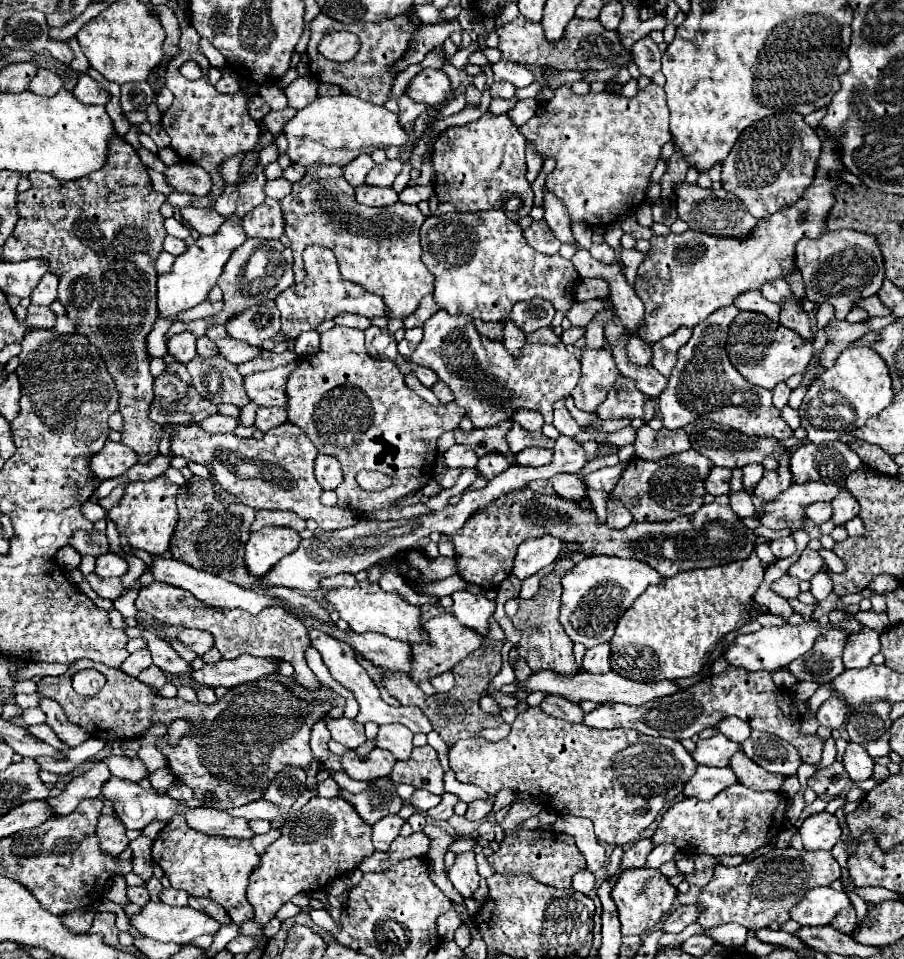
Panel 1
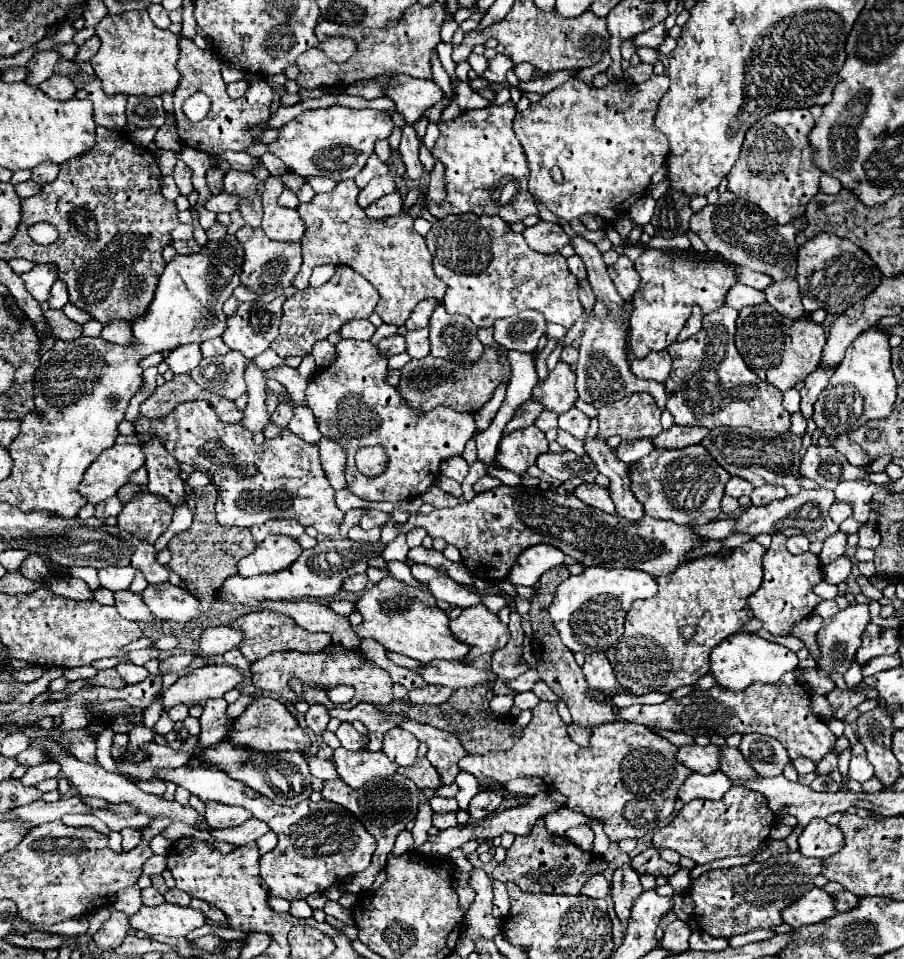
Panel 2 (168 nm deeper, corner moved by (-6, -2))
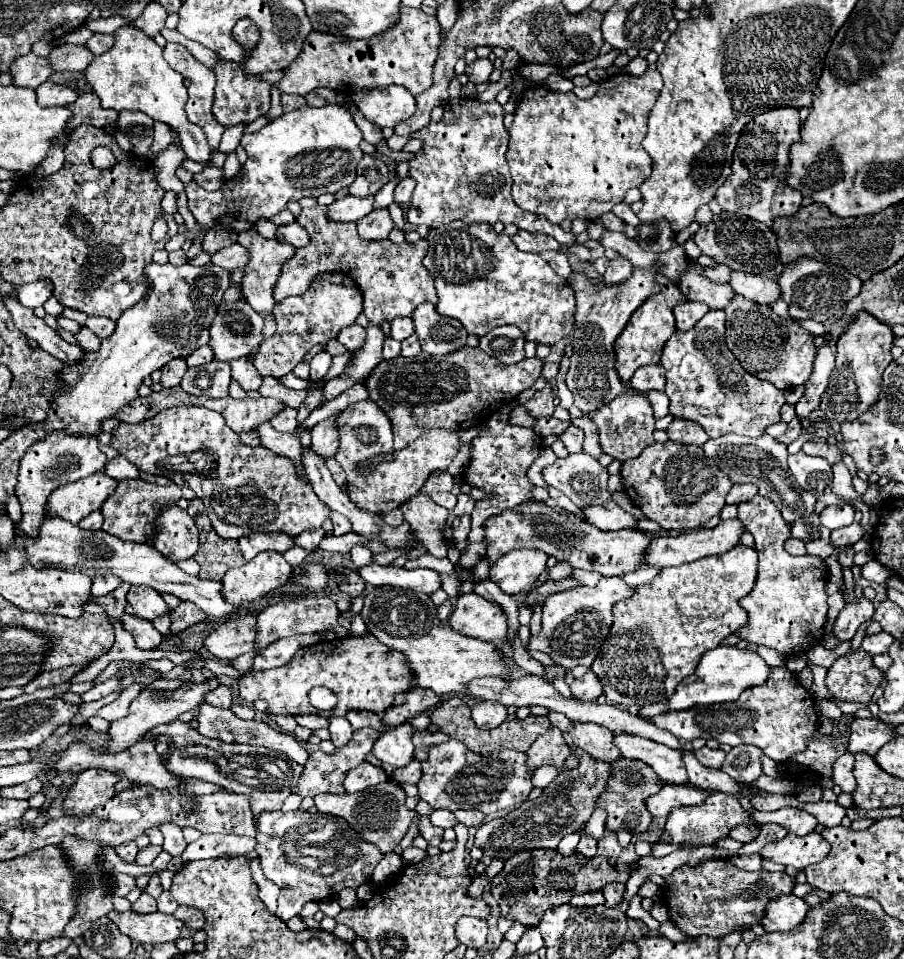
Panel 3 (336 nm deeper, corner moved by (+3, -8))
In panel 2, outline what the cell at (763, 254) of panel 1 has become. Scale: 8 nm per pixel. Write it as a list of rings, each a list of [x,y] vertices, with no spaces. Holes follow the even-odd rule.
[[[646,249],[636,259],[636,271],[642,281],[632,297],[634,313],[630,319],[630,351],[638,359],[646,357],[650,351],[662,351],[672,345],[694,305],[700,305],[704,313],[720,309],[728,289],[736,283],[732,265],[720,257],[714,261],[698,259],[694,249],[688,249],[688,257],[670,257],[660,249]]]

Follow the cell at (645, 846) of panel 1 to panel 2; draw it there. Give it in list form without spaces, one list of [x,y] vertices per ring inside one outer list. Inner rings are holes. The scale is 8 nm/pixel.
[[[622,865],[614,871],[612,877],[612,901],[616,907],[618,917],[622,919],[622,923],[628,923],[630,917],[630,907],[634,905],[634,899],[638,899],[638,895],[642,893],[642,885],[640,885],[640,875],[630,867],[630,865]]]

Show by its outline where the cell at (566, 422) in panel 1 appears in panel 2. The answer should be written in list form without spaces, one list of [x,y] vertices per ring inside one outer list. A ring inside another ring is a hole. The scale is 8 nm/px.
[[[572,407],[570,411],[562,413],[560,419],[558,419],[558,427],[564,429],[566,433],[570,433],[572,437],[584,441],[586,439],[586,433],[588,433],[588,425],[590,425],[590,419],[578,411],[576,407]]]

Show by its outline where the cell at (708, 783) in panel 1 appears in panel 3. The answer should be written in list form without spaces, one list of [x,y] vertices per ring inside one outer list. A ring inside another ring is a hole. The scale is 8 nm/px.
[[[665,785],[657,795],[649,797],[649,813],[653,817],[667,817],[673,807],[685,807],[685,805],[701,805],[709,793],[695,789],[691,785]]]

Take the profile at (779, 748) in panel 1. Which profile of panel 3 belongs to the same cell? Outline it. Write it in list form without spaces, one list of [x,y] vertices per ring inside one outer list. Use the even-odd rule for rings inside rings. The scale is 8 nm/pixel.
[[[737,745],[737,747],[733,747],[727,753],[723,771],[729,777],[733,777],[733,779],[749,785],[755,779],[759,779],[761,773],[763,773],[763,769],[761,769],[761,757],[763,757],[763,751],[759,747]]]

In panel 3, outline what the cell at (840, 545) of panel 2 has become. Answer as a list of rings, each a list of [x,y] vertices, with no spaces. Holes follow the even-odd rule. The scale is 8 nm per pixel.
[[[853,523],[853,525],[849,525],[849,527],[841,527],[841,529],[833,531],[833,533],[831,533],[831,545],[833,545],[833,547],[853,545],[853,543],[857,543],[857,541],[861,539],[861,535],[863,535],[863,527],[857,525],[857,523]]]

